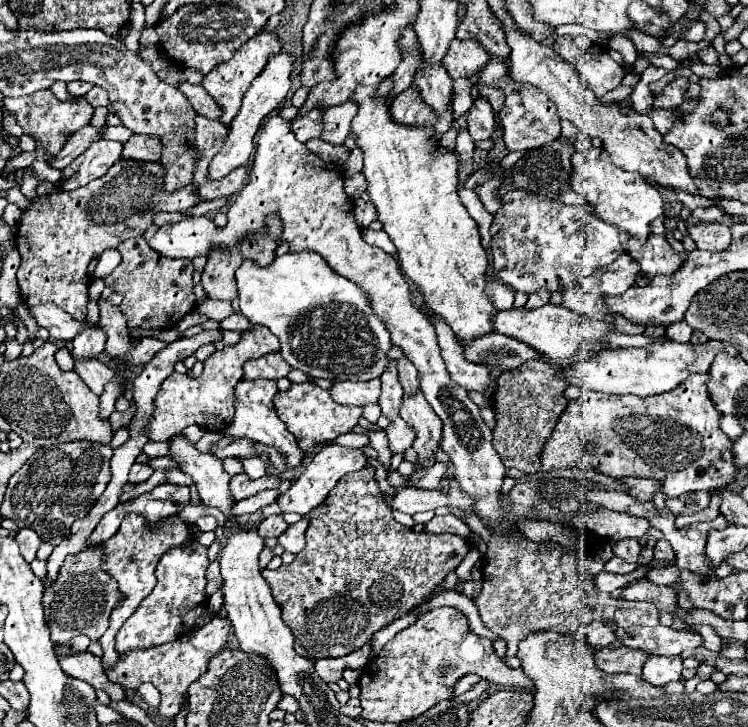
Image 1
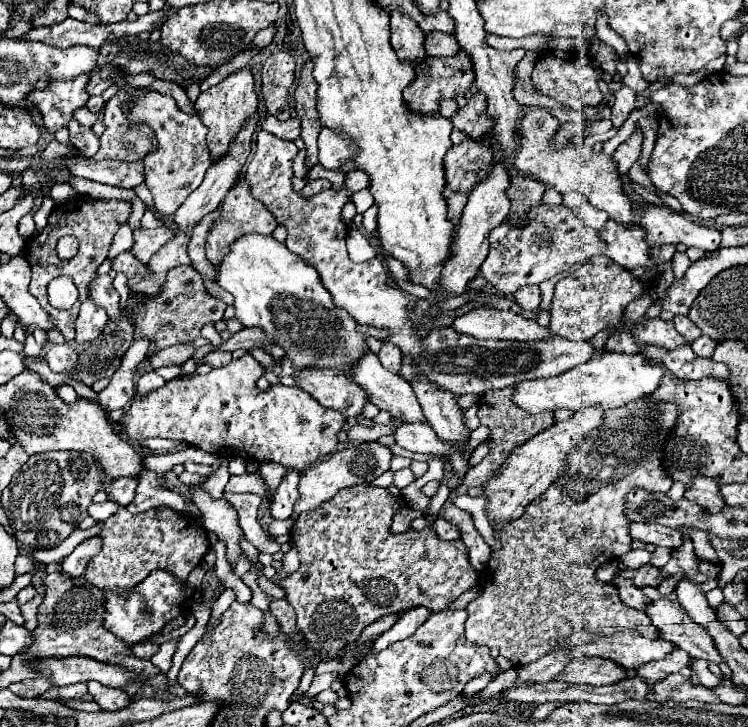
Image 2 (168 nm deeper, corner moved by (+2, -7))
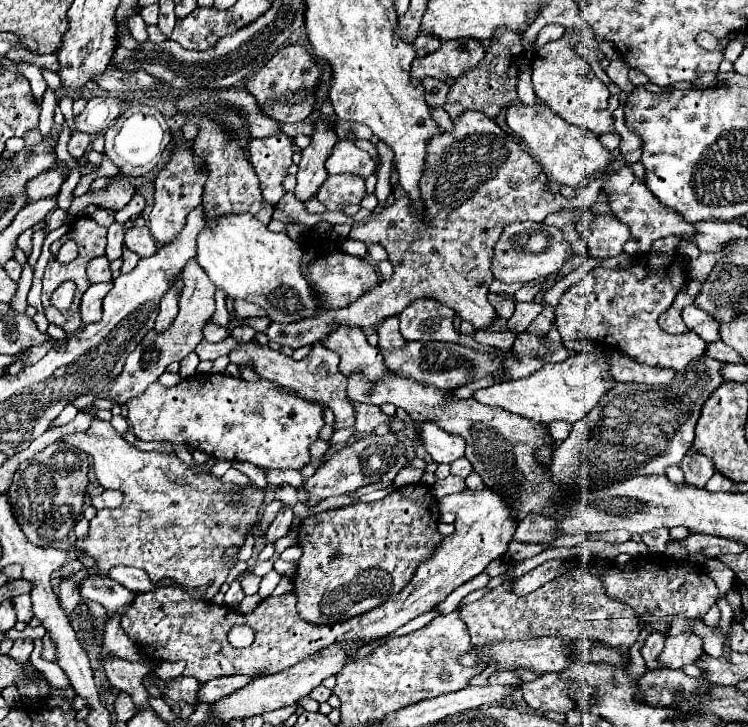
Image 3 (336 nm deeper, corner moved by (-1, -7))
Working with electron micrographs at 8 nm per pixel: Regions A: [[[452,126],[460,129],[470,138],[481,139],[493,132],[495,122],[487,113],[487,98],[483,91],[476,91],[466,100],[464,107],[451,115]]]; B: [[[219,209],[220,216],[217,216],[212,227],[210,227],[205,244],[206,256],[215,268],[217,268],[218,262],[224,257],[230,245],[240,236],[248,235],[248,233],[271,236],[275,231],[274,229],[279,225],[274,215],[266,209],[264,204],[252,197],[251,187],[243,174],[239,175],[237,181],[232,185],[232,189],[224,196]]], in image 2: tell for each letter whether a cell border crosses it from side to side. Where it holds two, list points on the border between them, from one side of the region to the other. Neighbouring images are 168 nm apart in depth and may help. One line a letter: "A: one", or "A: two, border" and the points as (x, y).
A: one
B: one

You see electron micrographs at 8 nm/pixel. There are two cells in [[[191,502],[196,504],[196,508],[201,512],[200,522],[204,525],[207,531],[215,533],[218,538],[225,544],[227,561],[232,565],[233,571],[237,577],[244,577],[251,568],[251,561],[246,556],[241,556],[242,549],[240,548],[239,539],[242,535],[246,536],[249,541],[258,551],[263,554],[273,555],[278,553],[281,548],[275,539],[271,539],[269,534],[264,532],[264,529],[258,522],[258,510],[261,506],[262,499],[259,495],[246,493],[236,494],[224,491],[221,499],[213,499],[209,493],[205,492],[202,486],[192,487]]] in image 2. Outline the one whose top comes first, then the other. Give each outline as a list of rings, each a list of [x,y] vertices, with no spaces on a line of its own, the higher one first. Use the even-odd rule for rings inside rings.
[[[202,486],[192,487],[191,502],[201,512],[200,522],[207,531],[215,533],[225,544],[227,561],[232,565],[237,577],[244,577],[251,568],[251,561],[241,556],[239,539],[243,535],[238,521],[238,513],[224,498],[213,499]]]
[[[229,491],[223,492],[223,497],[229,505],[238,513],[238,521],[243,535],[258,551],[263,554],[273,555],[278,553],[281,548],[275,539],[271,539],[269,534],[258,522],[258,510],[262,499],[259,495],[246,493],[236,494]]]

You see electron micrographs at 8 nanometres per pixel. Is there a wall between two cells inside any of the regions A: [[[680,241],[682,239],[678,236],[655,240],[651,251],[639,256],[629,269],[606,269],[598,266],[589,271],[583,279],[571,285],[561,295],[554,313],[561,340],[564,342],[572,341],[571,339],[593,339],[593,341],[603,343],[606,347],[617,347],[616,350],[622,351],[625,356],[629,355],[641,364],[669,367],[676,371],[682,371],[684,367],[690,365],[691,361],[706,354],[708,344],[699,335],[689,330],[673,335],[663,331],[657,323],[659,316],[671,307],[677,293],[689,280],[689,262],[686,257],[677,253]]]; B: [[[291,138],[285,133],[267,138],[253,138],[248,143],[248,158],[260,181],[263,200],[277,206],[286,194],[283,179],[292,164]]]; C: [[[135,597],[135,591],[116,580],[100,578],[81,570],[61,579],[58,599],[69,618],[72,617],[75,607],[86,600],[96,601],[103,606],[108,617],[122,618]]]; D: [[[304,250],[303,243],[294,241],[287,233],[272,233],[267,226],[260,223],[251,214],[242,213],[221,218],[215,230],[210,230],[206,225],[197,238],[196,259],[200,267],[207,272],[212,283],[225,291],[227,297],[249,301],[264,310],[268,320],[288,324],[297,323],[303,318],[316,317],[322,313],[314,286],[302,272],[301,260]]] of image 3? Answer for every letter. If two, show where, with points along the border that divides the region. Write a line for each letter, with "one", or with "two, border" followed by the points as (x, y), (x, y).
A: one
B: one
C: two, border (88, 575), (79, 583), (79, 593), (83, 600)
D: one

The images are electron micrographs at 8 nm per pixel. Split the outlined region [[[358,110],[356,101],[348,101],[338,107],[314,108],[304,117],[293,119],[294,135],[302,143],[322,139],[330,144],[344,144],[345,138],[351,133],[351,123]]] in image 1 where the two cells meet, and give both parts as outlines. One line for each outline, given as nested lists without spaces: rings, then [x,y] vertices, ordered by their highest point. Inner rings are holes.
[[[348,101],[338,107],[325,108],[325,135],[322,140],[330,144],[344,144],[345,138],[351,133],[351,123],[358,114],[356,101]]]
[[[314,108],[304,117],[293,119],[293,132],[297,140],[306,143],[309,140],[322,139],[325,135],[325,109]]]

